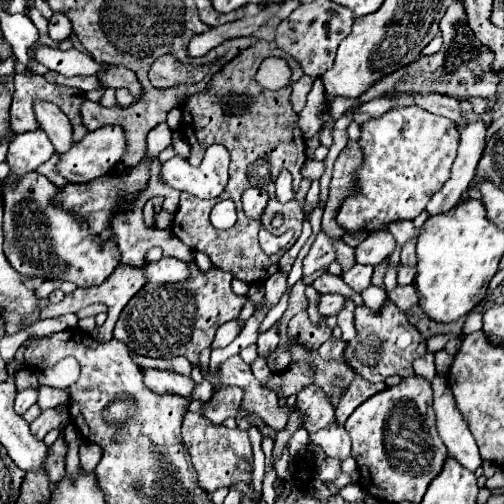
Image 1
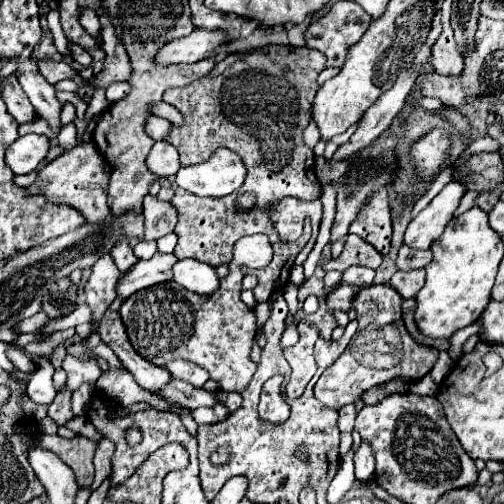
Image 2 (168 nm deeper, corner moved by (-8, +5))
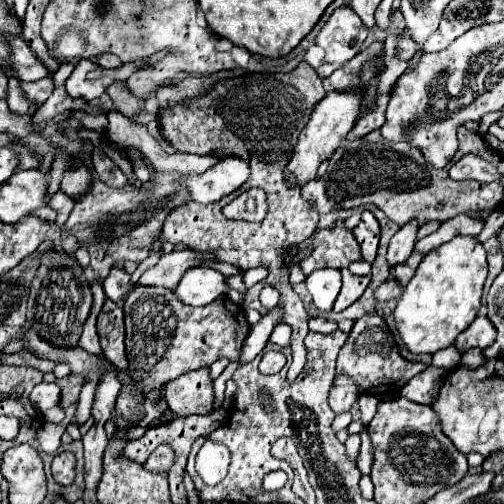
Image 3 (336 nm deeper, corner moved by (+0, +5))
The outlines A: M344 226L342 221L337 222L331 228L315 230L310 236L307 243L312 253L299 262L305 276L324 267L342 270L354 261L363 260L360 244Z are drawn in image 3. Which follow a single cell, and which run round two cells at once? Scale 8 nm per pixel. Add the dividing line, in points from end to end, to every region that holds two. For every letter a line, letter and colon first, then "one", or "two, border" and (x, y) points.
A: one

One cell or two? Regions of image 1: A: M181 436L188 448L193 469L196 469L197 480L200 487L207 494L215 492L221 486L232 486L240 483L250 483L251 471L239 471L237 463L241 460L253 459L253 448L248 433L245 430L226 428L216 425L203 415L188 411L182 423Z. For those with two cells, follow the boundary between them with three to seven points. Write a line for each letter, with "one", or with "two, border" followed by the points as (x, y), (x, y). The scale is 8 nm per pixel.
A: one

